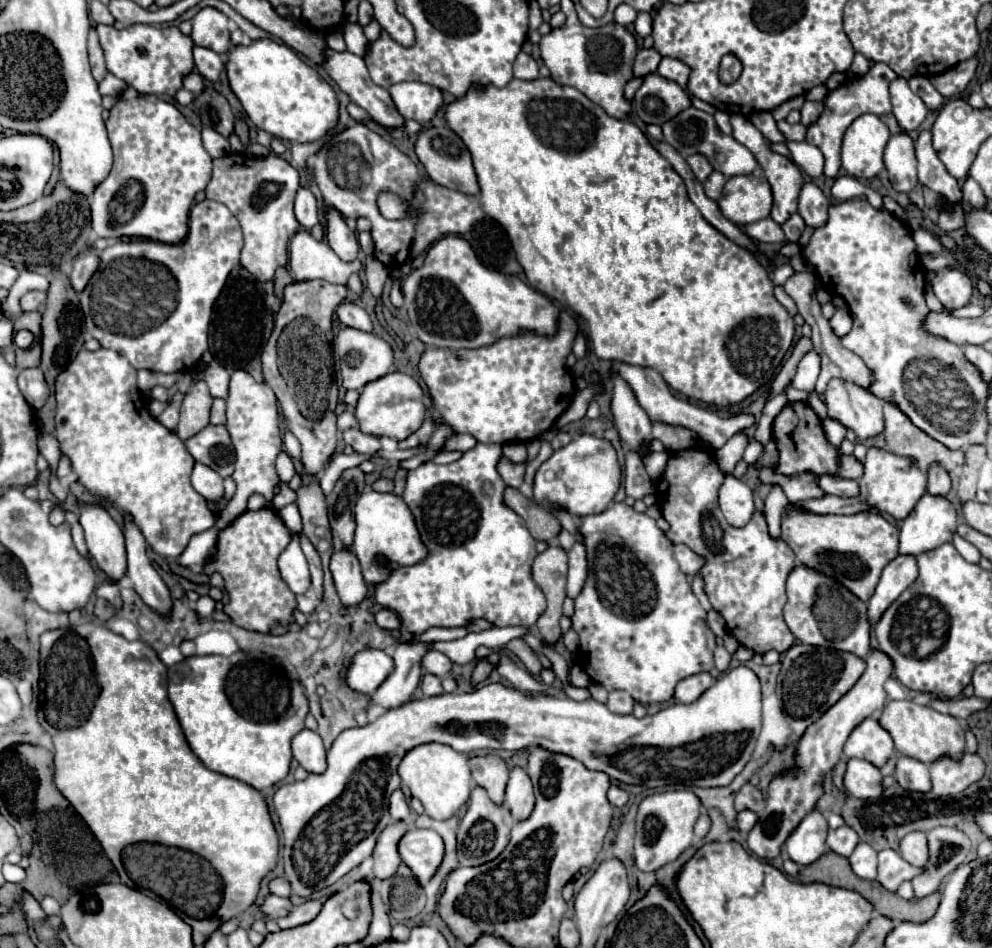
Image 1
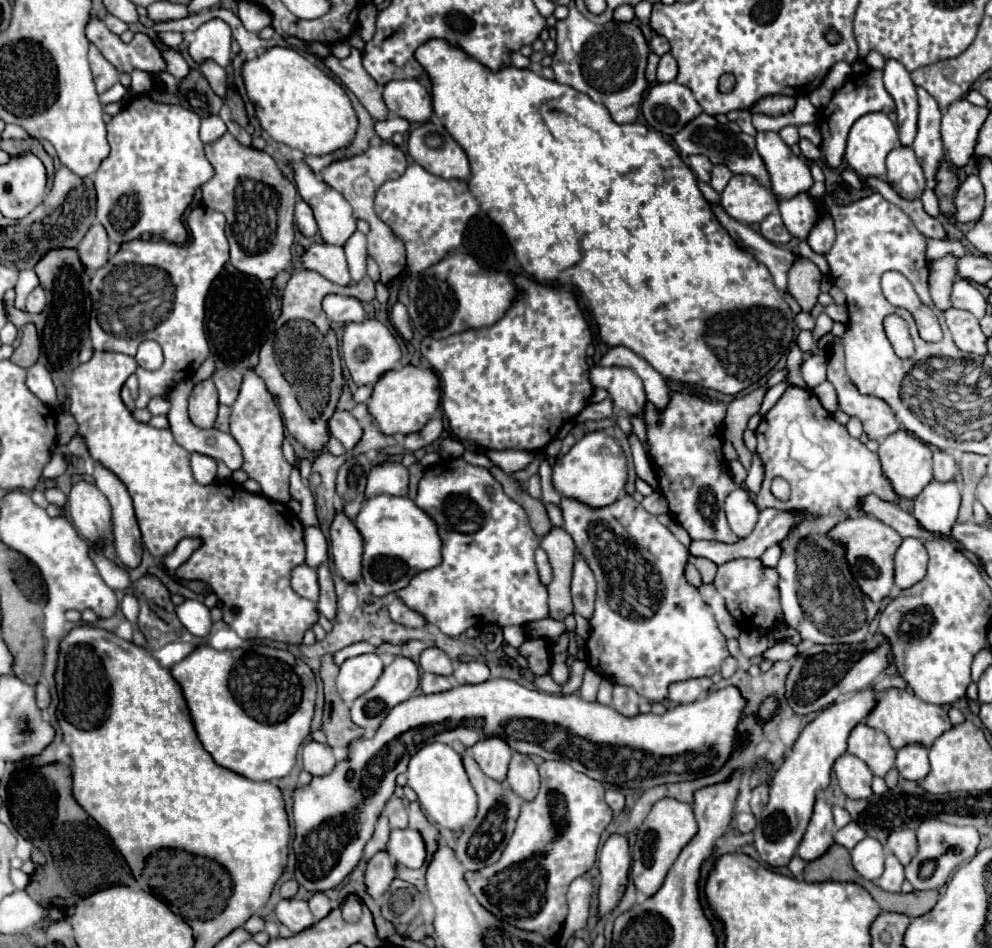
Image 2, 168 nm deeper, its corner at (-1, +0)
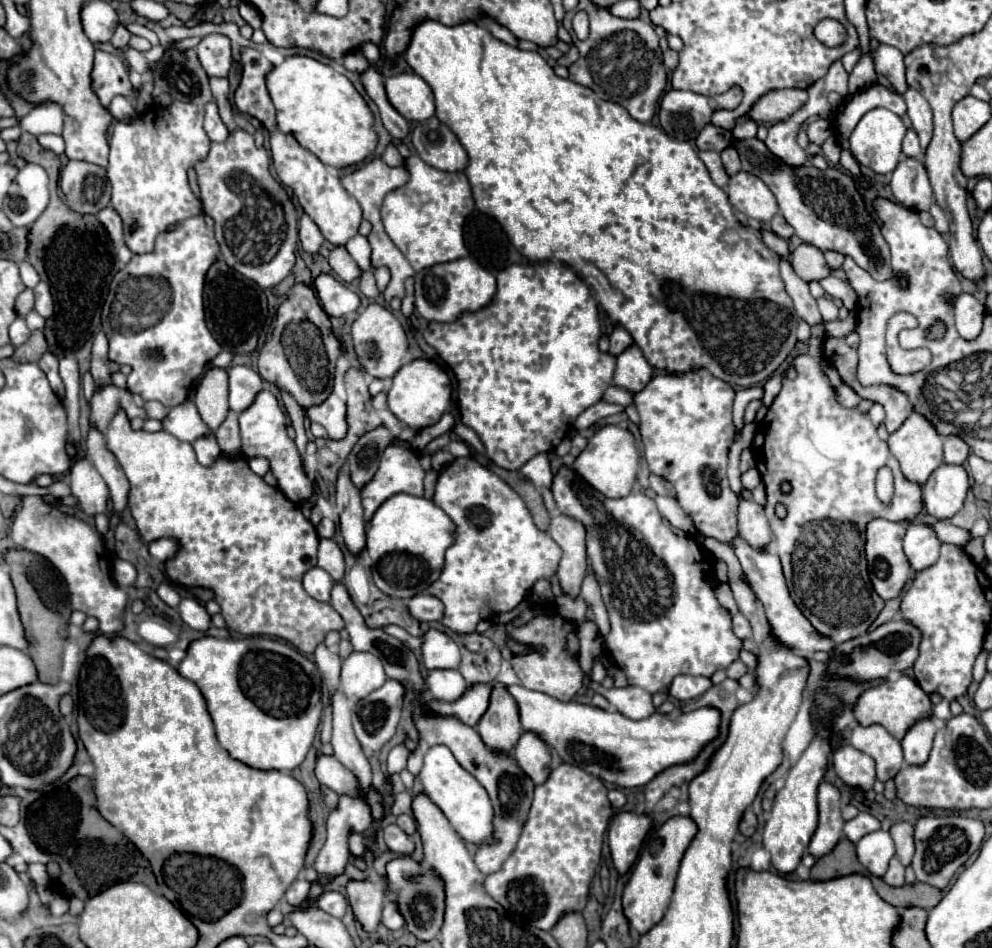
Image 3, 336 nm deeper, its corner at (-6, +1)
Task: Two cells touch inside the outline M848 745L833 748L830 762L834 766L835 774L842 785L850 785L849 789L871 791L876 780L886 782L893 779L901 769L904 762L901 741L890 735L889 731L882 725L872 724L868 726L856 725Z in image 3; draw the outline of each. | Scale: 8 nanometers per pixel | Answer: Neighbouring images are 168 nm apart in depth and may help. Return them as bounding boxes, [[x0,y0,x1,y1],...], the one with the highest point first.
[[849,725,905,781],[830,745,877,791]]

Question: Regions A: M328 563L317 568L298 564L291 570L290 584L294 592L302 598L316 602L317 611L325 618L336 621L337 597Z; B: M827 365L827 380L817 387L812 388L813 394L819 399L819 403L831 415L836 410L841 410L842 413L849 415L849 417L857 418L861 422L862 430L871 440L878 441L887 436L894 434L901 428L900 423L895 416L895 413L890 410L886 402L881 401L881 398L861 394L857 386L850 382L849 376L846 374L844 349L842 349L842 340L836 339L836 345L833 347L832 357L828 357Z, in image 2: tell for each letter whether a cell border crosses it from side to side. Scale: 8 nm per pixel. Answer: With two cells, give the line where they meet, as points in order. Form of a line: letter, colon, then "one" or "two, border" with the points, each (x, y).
A: two, border (316, 569), (317, 585), (319, 587), (316, 603)
B: two, border (827, 379), (834, 387), (838, 408)

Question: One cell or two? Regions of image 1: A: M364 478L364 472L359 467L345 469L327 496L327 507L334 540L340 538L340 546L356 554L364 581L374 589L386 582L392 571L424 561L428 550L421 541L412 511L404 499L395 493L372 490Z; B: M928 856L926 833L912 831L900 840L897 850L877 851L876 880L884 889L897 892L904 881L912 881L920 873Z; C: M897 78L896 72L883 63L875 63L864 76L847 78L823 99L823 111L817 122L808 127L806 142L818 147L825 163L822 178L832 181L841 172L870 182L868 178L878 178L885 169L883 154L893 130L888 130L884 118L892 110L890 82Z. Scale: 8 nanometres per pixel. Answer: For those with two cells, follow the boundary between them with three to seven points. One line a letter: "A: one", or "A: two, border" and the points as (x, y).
A: two, border (368, 488), (359, 496), (352, 510), (355, 526), (351, 548)
B: two, border (897, 850), (906, 861), (920, 869)
C: two, border (883, 118), (875, 113), (863, 113), (845, 130), (840, 147), (840, 168), (842, 171)

